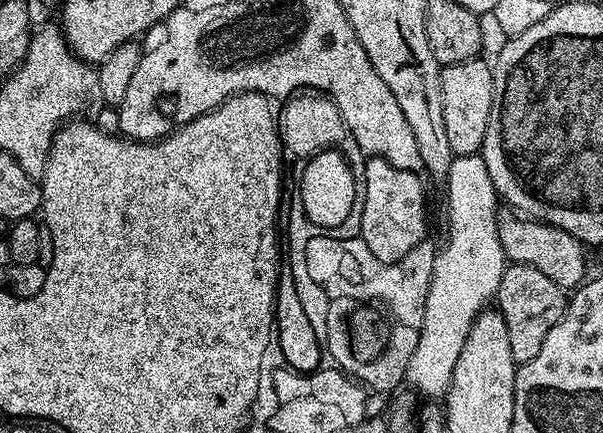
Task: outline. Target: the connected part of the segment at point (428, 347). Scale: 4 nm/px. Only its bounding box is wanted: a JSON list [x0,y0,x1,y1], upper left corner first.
[404,155,508,398]

